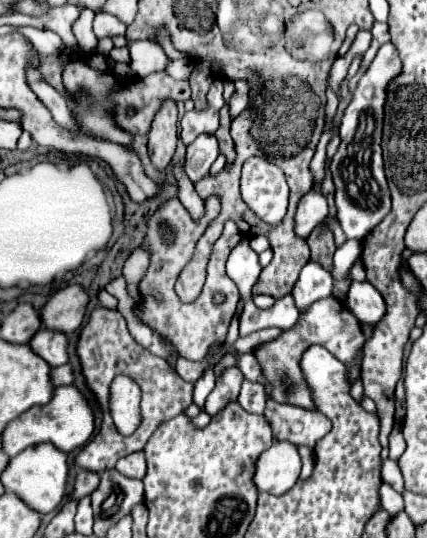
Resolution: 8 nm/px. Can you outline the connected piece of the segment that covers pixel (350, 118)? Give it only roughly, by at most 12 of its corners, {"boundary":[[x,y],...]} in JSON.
{"boundary":[[383,44],[357,82],[329,170],[337,220],[363,240],[391,210],[381,134],[401,60]]}

